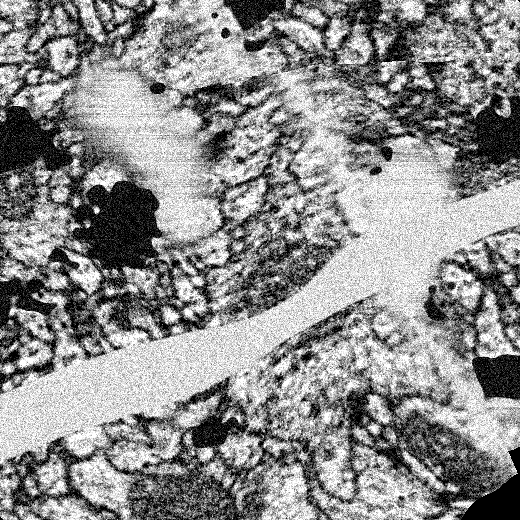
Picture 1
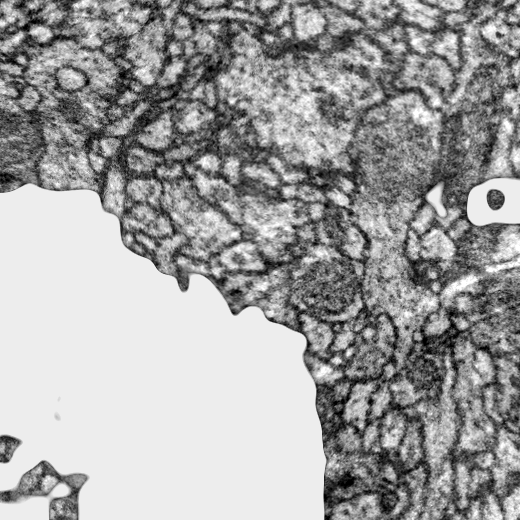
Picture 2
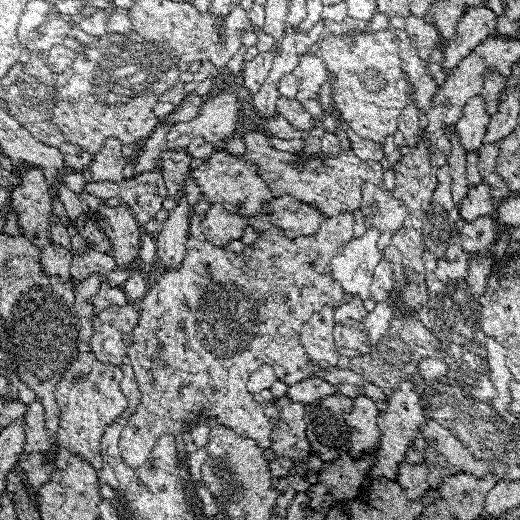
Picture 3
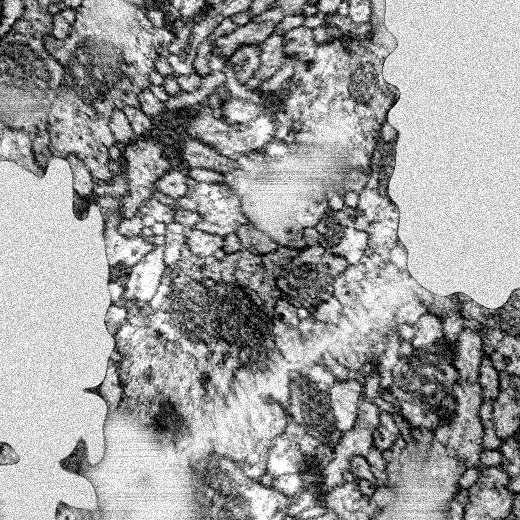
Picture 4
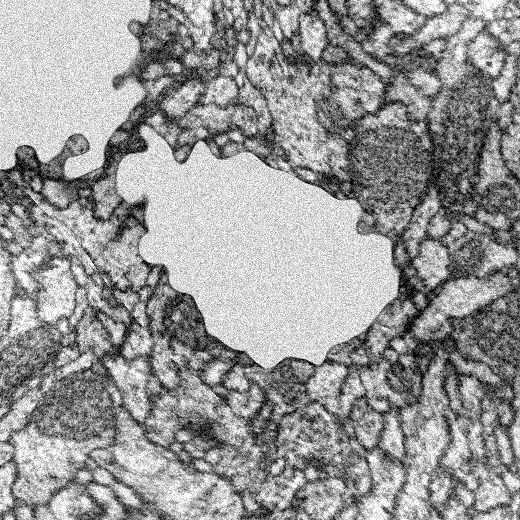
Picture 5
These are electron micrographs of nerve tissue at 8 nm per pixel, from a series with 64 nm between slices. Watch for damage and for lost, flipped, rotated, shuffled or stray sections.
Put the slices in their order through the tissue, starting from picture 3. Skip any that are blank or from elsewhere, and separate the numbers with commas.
3, 1, 4, 2, 5

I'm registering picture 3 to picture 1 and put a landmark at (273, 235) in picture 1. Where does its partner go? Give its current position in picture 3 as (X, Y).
(264, 272)

